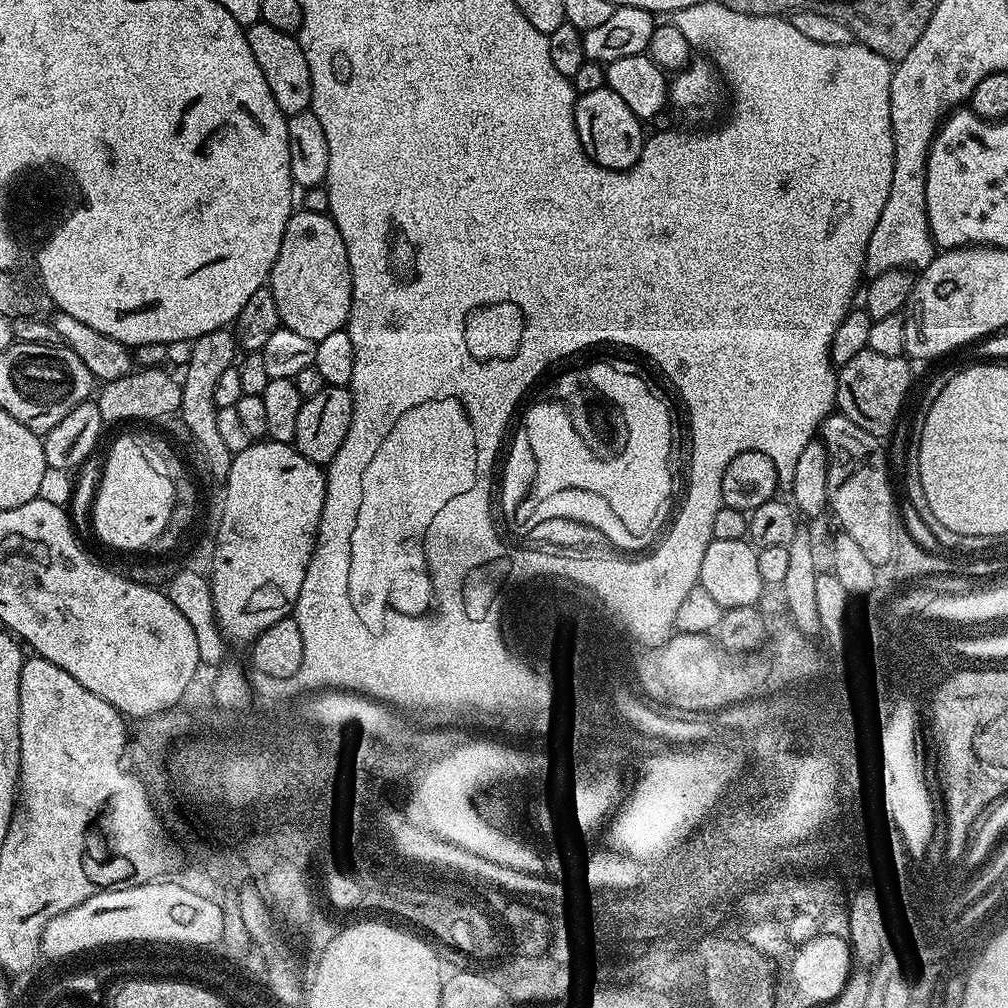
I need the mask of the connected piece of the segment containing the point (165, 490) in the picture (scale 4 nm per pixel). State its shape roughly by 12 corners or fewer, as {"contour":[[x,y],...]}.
{"contour":[[130,435],[104,460],[92,524],[136,552],[167,528],[175,486]]}

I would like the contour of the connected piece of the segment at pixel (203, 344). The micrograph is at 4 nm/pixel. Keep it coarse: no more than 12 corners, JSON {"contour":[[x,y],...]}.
{"contour":[[236,337],[191,341],[178,416],[209,470],[227,481],[234,453],[218,431],[214,386],[233,367]]}

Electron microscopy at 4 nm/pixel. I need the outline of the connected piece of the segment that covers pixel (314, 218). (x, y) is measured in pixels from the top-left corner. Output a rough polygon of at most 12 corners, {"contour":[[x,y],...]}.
{"contour":[[293,211],[272,267],[281,325],[315,342],[352,309],[331,216]]}

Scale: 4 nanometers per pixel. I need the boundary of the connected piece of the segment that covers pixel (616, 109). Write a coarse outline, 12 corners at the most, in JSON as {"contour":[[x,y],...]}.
{"contour":[[607,86],[576,97],[574,122],[598,166],[629,171],[642,121]]}

